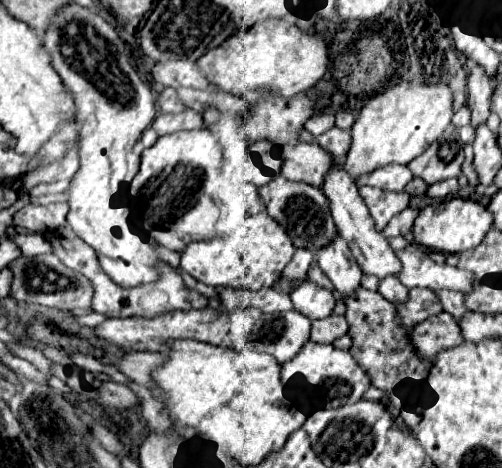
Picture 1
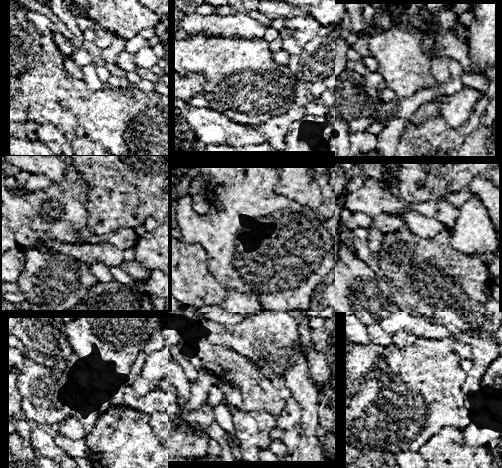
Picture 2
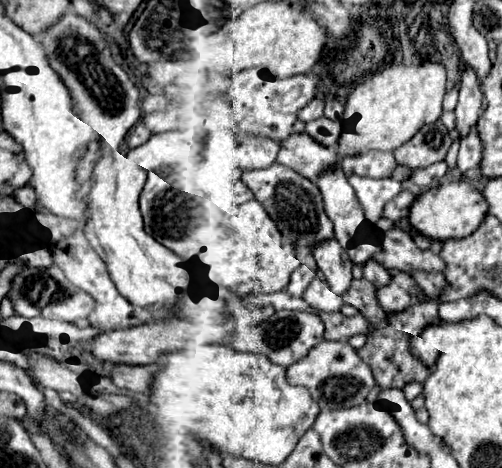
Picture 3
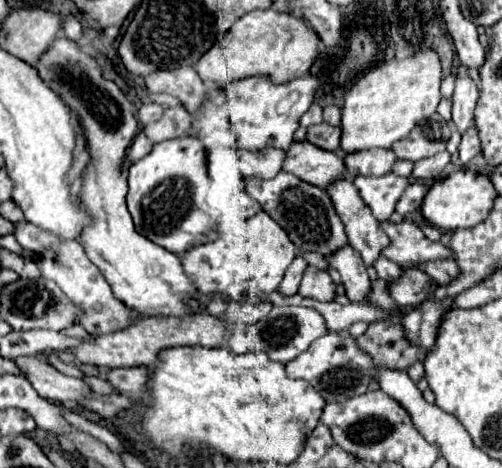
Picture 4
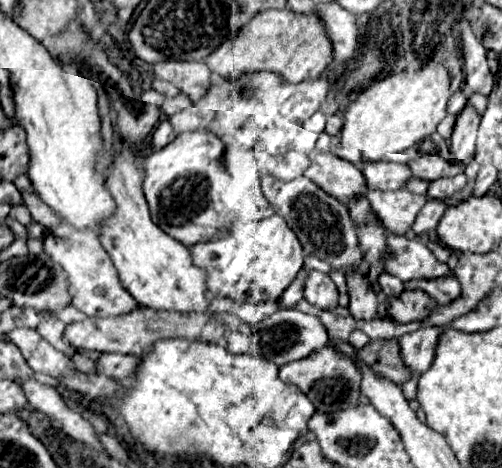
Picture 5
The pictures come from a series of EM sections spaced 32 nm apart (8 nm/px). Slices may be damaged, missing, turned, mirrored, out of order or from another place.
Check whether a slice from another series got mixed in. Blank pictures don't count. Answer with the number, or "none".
2

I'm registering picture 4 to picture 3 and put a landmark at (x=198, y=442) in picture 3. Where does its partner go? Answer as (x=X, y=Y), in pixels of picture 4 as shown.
(x=211, y=448)

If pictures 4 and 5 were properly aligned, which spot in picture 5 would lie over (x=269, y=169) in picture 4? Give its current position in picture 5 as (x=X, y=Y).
(x=287, y=173)

